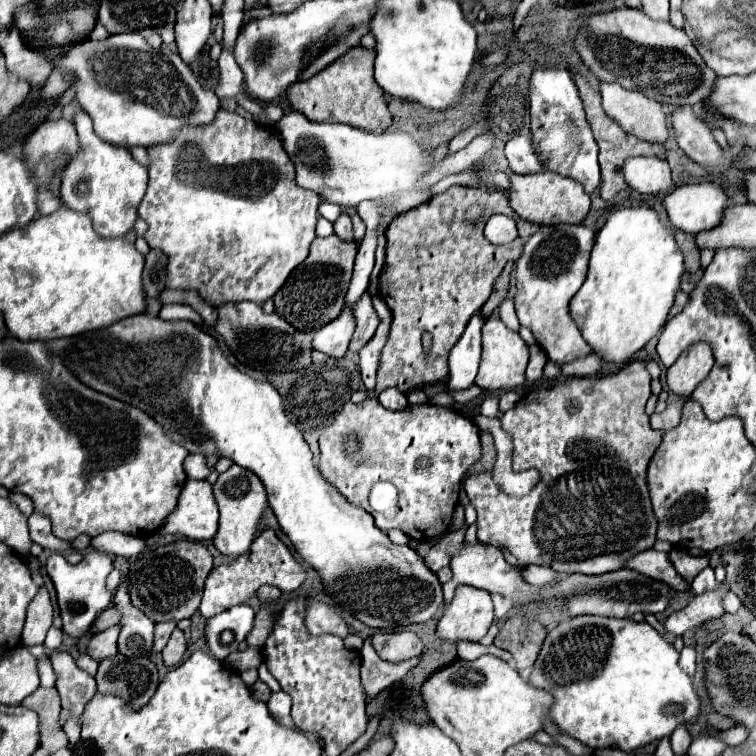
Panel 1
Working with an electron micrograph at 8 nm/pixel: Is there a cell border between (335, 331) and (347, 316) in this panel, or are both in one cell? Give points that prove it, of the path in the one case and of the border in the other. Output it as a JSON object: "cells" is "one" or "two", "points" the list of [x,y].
{"cells":"one","points":[[343,324]]}

